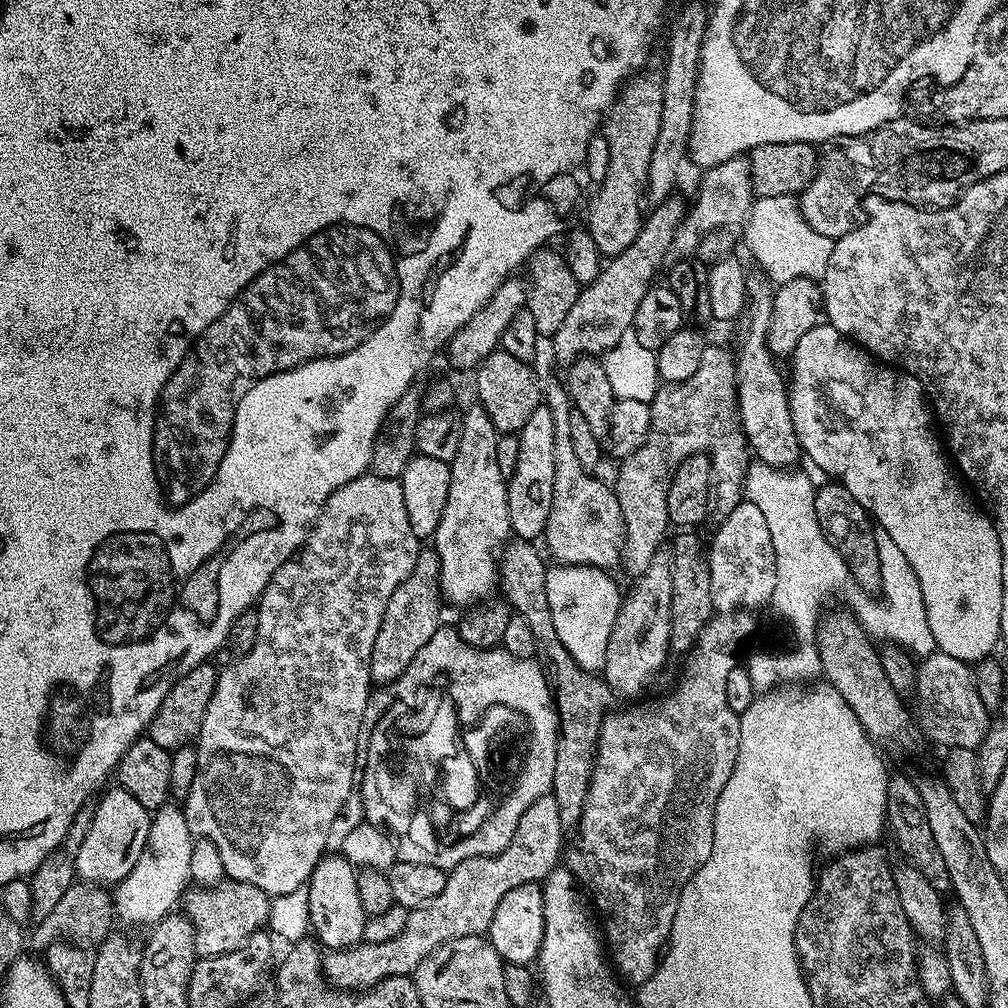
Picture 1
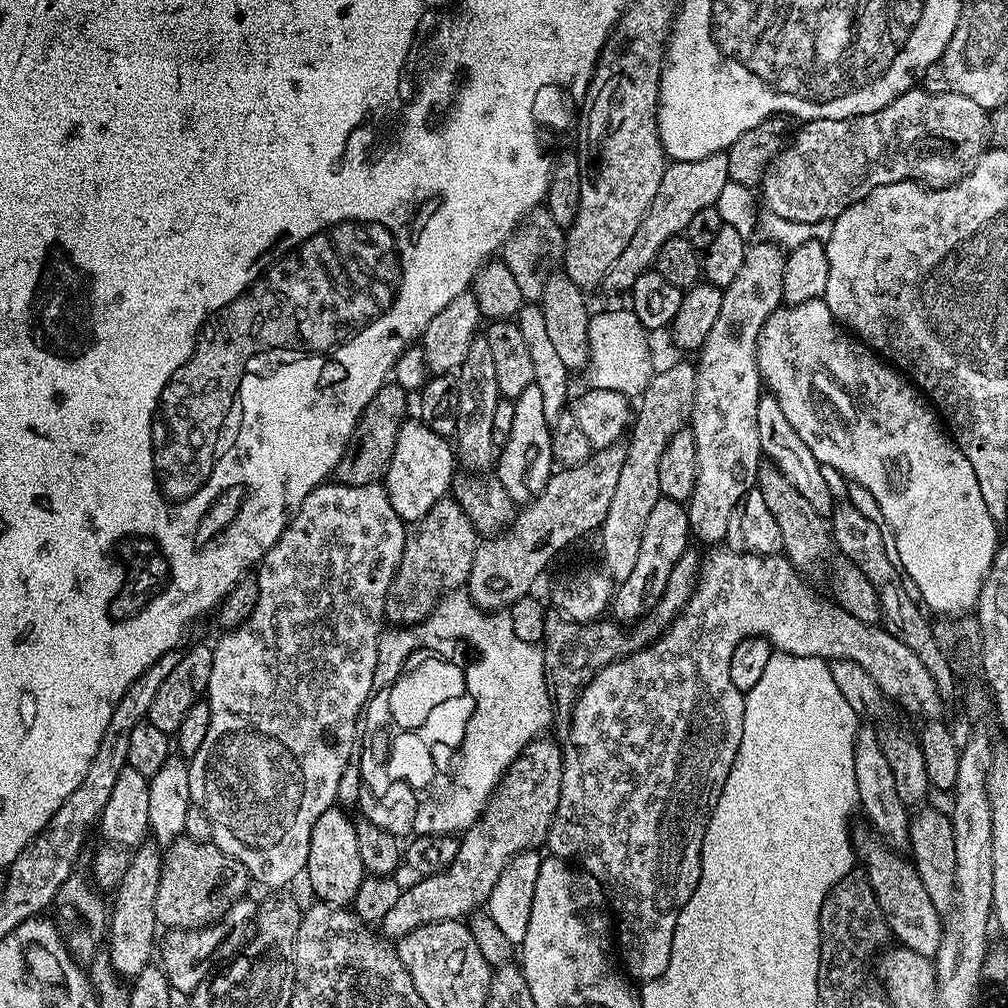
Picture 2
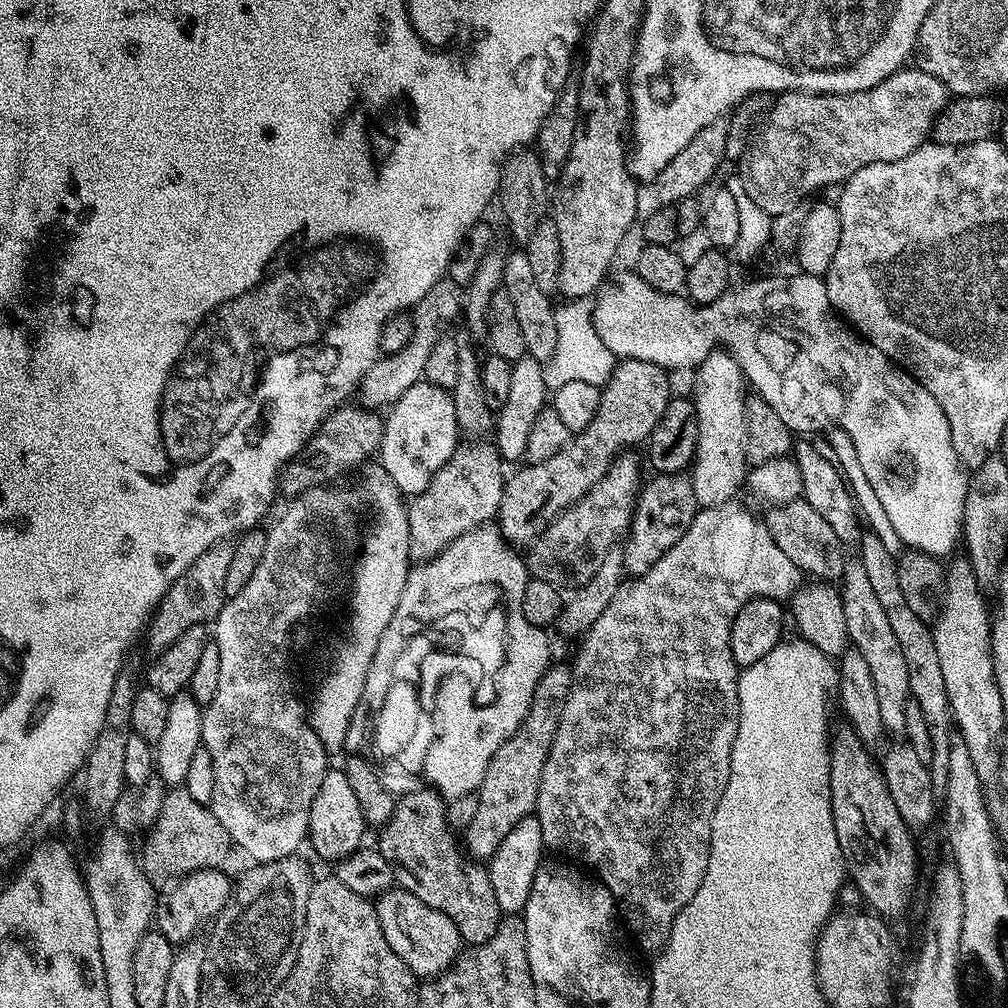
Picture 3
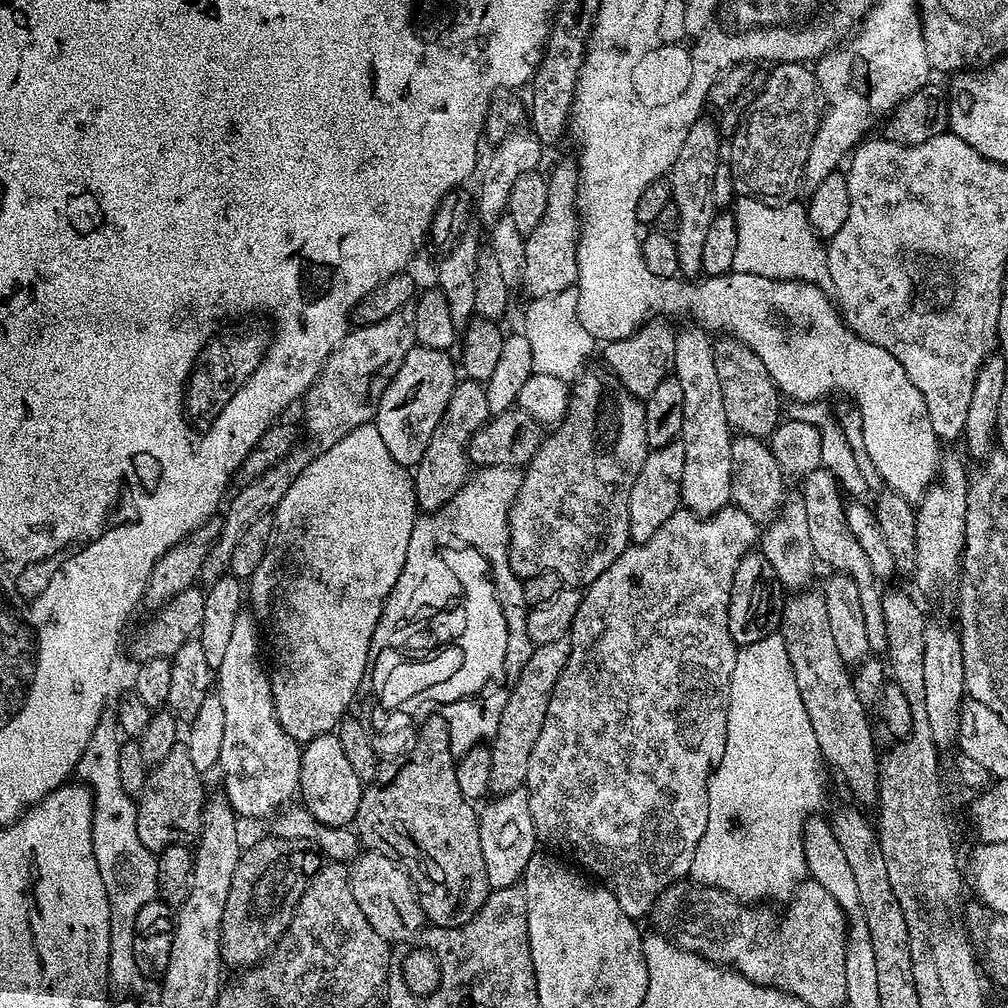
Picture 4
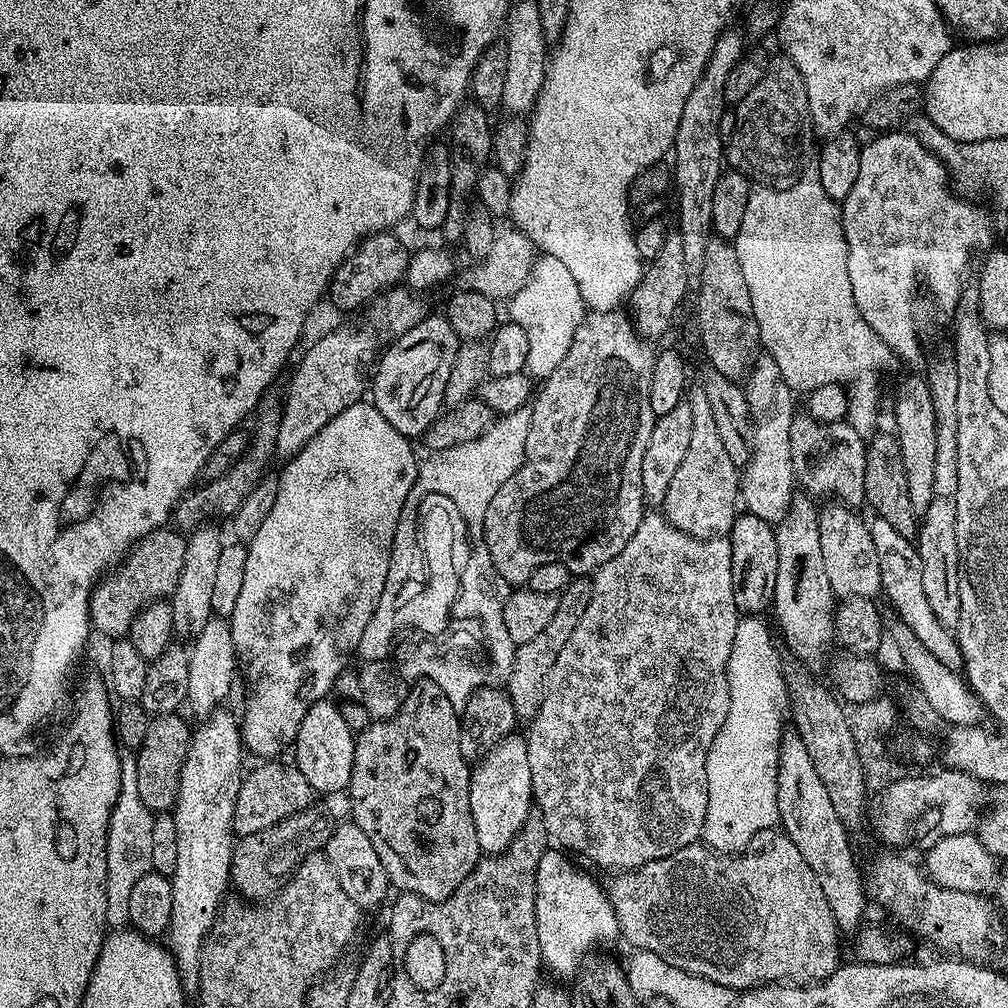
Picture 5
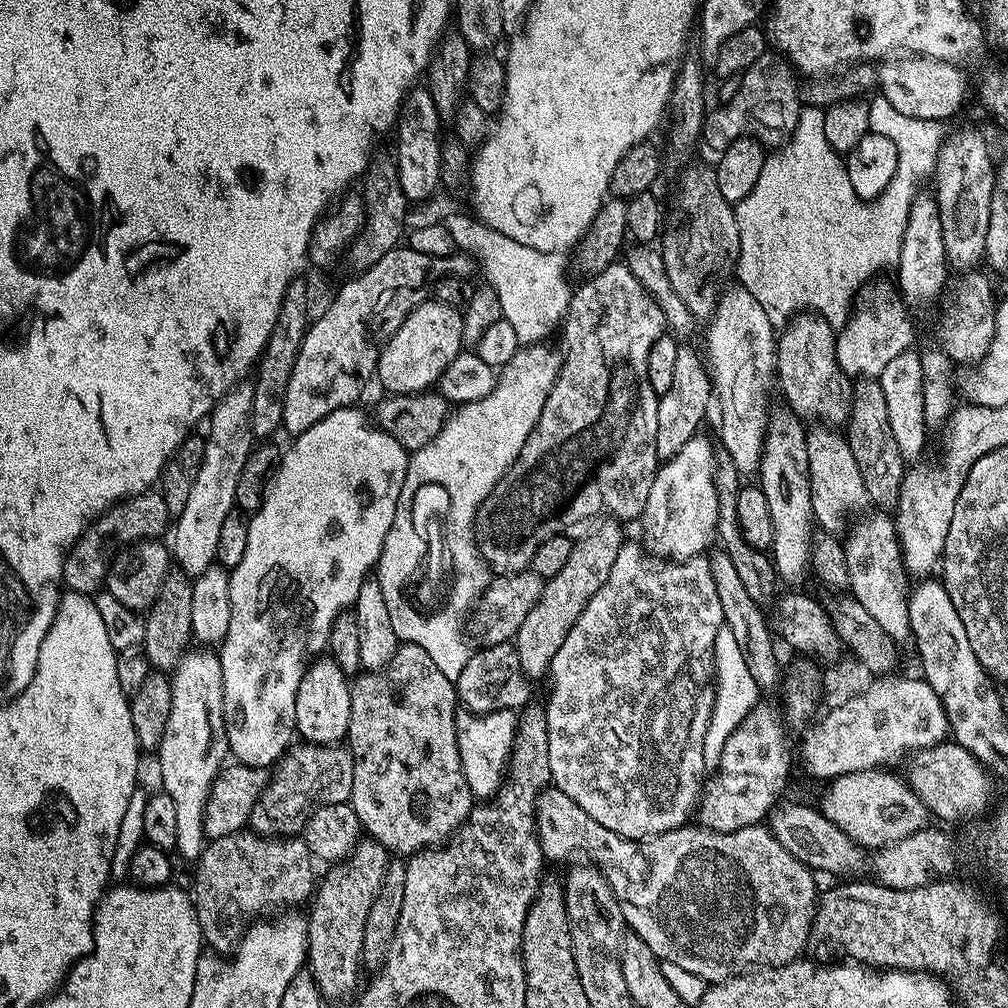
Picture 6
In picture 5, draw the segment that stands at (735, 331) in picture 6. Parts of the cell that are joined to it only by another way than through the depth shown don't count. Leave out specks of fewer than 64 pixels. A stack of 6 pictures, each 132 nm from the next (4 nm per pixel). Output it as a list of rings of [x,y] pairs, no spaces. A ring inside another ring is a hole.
[[[767,354],[757,355],[742,387],[752,419],[752,435],[748,462],[743,465],[740,477],[740,500],[747,511],[753,512],[766,523],[775,525],[788,513],[788,507],[792,505],[792,497],[798,488],[790,458],[790,426],[794,419],[794,411],[792,412],[794,392],[780,377],[774,358]]]

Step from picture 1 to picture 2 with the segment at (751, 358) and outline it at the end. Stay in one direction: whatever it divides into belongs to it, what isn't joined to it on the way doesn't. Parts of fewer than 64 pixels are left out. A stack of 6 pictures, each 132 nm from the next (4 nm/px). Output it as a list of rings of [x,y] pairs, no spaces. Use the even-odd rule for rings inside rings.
[[[771,394],[761,395],[758,402],[758,438],[761,453],[782,473],[786,482],[790,482],[790,486],[794,486],[794,490],[798,490],[798,494],[802,494],[802,498],[814,506],[819,516],[831,517],[834,499],[832,500],[832,488],[824,477],[825,469],[816,461],[814,454],[810,454],[806,442],[798,438],[798,433],[794,431],[794,426],[790,426],[786,414],[782,414],[778,398]]]

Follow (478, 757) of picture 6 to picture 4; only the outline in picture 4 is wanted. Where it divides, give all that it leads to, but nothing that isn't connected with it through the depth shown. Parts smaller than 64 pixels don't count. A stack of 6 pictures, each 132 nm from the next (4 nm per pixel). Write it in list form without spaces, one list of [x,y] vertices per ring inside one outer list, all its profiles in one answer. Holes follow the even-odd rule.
[[[527,787],[515,788],[512,792],[505,792],[492,799],[489,799],[483,805],[485,808],[481,807],[478,812],[480,818],[478,838],[482,838],[482,858],[486,862],[489,889],[510,888],[523,881],[526,866],[532,855],[538,851],[536,827],[530,814]]]

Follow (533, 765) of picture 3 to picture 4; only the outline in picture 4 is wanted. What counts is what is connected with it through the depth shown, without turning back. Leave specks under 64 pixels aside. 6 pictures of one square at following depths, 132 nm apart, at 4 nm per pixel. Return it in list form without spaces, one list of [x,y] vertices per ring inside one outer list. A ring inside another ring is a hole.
[[[568,636],[535,645],[526,666],[522,666],[518,678],[511,685],[506,706],[500,712],[496,732],[490,738],[490,789],[493,793],[512,792],[524,784],[534,742],[538,742],[538,734],[542,734],[542,722],[546,722],[546,706],[550,702],[550,694],[554,694],[554,686],[558,686],[558,678],[570,658],[571,649],[572,642]]]

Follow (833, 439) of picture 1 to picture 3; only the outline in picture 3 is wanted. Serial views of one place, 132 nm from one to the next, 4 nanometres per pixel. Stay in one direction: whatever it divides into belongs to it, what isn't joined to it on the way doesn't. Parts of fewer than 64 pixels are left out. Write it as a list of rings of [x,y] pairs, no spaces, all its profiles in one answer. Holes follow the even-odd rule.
[[[628,270],[628,272],[622,273],[612,285],[609,283],[595,297],[592,309],[592,316],[596,319],[594,330],[598,330],[598,338],[602,338],[602,342],[606,342],[606,350],[610,350],[613,356],[620,360],[654,362],[665,370],[673,370],[672,368],[695,370],[712,352],[717,350],[729,352],[738,362],[740,369],[743,370],[744,379],[750,385],[751,391],[763,398],[770,406],[774,406],[774,410],[778,410],[778,418],[782,418],[782,422],[786,422],[786,426],[793,434],[800,434],[800,432],[824,434],[828,432],[830,426],[845,428],[849,432],[858,452],[862,469],[865,470],[866,477],[870,478],[870,483],[882,501],[882,507],[886,510],[887,517],[890,518],[890,523],[897,531],[898,538],[901,539],[903,545],[935,558],[943,558],[942,556],[948,555],[951,557],[956,543],[960,544],[962,540],[964,507],[966,506],[970,476],[960,463],[958,454],[954,450],[954,442],[950,442],[950,422],[946,422],[946,414],[942,414],[942,406],[938,406],[934,394],[930,394],[924,386],[918,384],[910,373],[901,371],[899,367],[894,366],[886,354],[877,352],[873,344],[868,343],[847,323],[842,322],[841,317],[832,309],[832,303],[826,294],[826,286],[821,277],[802,274],[798,278],[799,280],[795,280],[792,276],[768,276],[765,280],[752,280],[749,284],[742,285],[741,288],[729,287],[728,291],[723,292],[714,304],[701,304],[693,302],[684,294],[654,290],[654,286],[642,282],[642,278],[636,275],[635,271]]]

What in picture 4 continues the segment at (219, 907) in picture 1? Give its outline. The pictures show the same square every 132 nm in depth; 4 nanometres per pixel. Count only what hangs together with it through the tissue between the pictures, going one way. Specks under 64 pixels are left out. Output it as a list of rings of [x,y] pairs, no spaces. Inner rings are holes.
[[[184,746],[170,750],[162,762],[151,765],[136,805],[139,841],[149,851],[159,854],[166,846],[187,845],[200,835],[201,810],[206,799],[204,784],[200,780],[203,780],[202,773],[194,770],[194,762],[190,762],[190,754]]]

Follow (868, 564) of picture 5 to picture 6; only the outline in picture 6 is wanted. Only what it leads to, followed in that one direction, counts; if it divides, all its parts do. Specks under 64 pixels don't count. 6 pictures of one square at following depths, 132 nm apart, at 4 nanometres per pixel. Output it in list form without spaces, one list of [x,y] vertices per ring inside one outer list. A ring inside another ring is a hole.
[[[816,426],[813,429],[807,436],[813,519],[819,527],[822,526],[820,528],[825,533],[837,535],[844,526],[847,527],[848,513],[866,506],[869,499],[847,439],[841,433],[836,433],[839,431],[826,426]]]

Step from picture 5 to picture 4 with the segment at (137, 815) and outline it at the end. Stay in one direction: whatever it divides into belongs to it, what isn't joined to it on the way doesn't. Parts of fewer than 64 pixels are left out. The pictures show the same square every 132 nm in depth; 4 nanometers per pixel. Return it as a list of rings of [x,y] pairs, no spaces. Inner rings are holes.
[[[105,705],[98,724],[76,764],[75,775],[92,789],[91,842],[95,862],[106,889],[110,906],[110,962],[109,981],[124,988],[142,982],[137,963],[134,962],[134,938],[138,911],[146,902],[157,897],[157,862],[155,853],[139,841],[135,799],[125,792],[120,781],[118,756],[122,738],[116,709]]]

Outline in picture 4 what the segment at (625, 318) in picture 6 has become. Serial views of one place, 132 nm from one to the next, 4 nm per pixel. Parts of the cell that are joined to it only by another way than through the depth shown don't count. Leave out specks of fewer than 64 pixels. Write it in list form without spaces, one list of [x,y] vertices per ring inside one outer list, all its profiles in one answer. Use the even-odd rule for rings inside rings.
[[[589,367],[577,375],[570,388],[568,413],[544,438],[543,447],[545,449],[560,448],[565,444],[565,448],[560,452],[561,458],[564,459],[564,464],[543,464],[543,459],[540,458],[531,460],[523,469],[520,478],[520,489],[508,511],[508,561],[510,562],[510,570],[514,570],[514,574],[518,577],[527,578],[539,572],[553,572],[558,574],[558,578],[565,585],[587,586],[594,583],[602,574],[602,570],[606,570],[610,566],[610,562],[614,562],[614,558],[618,558],[618,554],[625,552],[629,546],[630,490],[634,490],[634,478],[638,478],[638,474],[642,470],[642,466],[646,462],[650,451],[646,442],[646,414],[644,413],[641,397],[635,396],[633,392],[627,392],[624,385],[609,375],[603,367],[600,367],[601,369],[591,368]],[[536,472],[541,472],[541,476],[537,480]]]

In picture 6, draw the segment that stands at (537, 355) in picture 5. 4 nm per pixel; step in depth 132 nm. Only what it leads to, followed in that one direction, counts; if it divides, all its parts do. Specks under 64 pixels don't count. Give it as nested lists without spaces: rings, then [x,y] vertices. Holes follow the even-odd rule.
[[[452,212],[446,217],[450,238],[454,238],[461,253],[476,259],[482,276],[484,272],[488,279],[485,281],[494,290],[494,294],[498,294],[502,318],[514,326],[517,345],[527,346],[547,341],[547,336],[563,325],[574,291],[573,285],[568,285],[565,257],[559,252],[543,252],[522,246],[522,242],[514,242],[514,238],[498,234],[498,230],[486,226],[475,215],[465,212]]]

